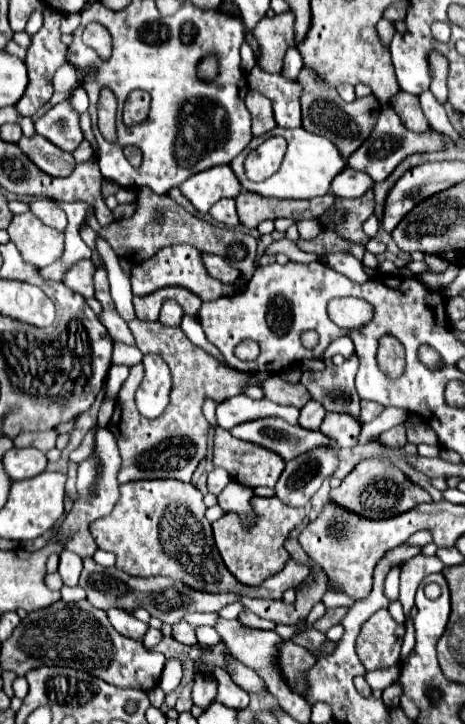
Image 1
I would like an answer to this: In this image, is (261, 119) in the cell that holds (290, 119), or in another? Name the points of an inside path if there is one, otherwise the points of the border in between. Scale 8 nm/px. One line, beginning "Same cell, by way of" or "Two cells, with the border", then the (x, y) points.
Two cells, with the border (249, 90), (262, 93), (263, 96), (266, 96), (272, 102), (273, 114), (277, 126)

